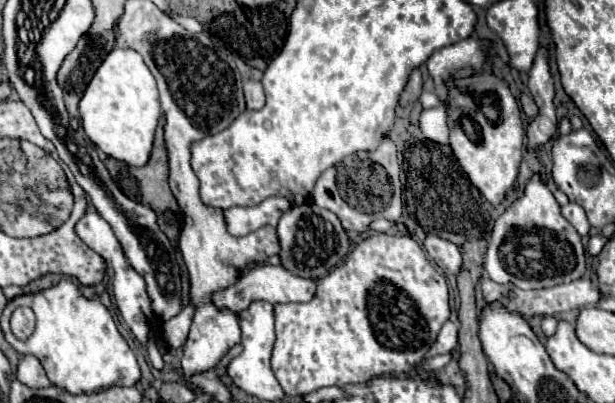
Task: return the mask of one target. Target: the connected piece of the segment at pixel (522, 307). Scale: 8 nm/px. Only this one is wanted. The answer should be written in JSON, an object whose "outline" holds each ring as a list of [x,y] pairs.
{"outline":[[[480,277],[480,289],[482,289],[484,305],[500,303],[506,311],[520,313],[522,317],[554,315],[554,313],[562,313],[562,311],[570,311],[570,309],[580,309],[584,305],[594,305],[598,301],[598,289],[588,279],[578,279],[578,281],[572,281],[572,283],[562,283],[562,285],[554,285],[554,287],[548,287],[548,289],[524,291],[524,289],[514,287],[512,283],[500,285],[500,283],[494,283],[490,277]]]}

